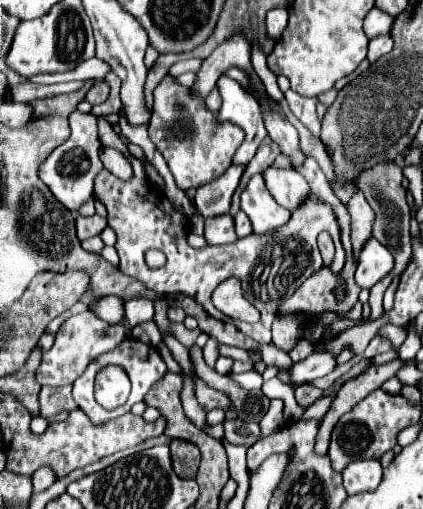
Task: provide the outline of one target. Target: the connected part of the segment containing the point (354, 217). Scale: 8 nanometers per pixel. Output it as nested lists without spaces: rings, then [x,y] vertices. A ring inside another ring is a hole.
[[[357,190],[355,196],[347,204],[349,216],[351,216],[351,244],[353,244],[353,254],[355,260],[361,254],[365,242],[373,236],[373,222],[375,222],[375,212],[367,204],[367,198],[363,190]]]

